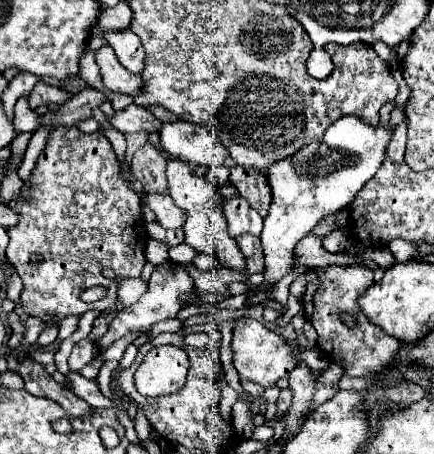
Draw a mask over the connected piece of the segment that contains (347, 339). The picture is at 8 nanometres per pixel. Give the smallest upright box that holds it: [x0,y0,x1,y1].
[302,265,400,377]

